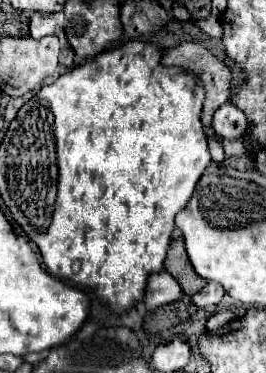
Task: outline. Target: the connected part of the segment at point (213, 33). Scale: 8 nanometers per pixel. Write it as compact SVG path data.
M205 18L205 26L197 26L203 34L209 34L211 38L221 38L223 36L223 28L219 24L217 18Z

